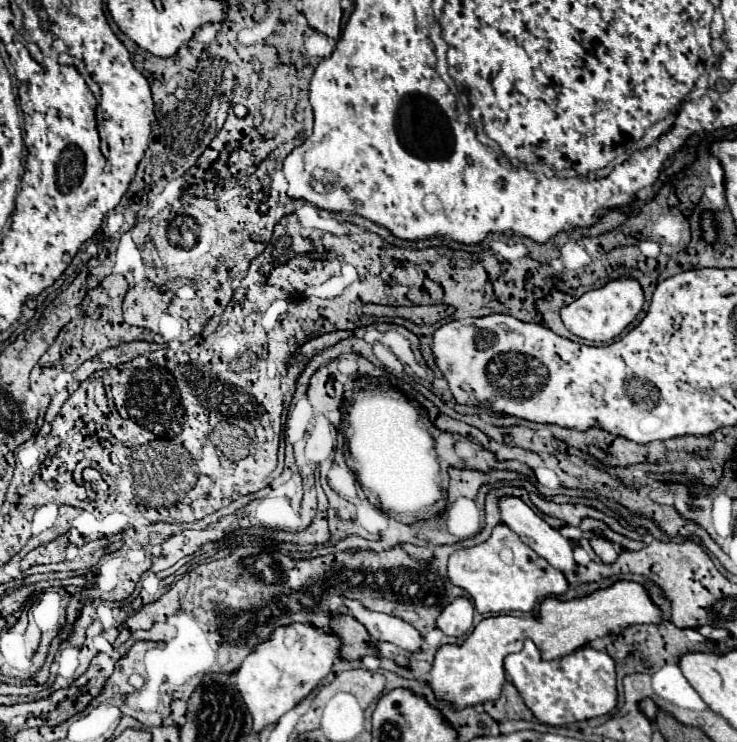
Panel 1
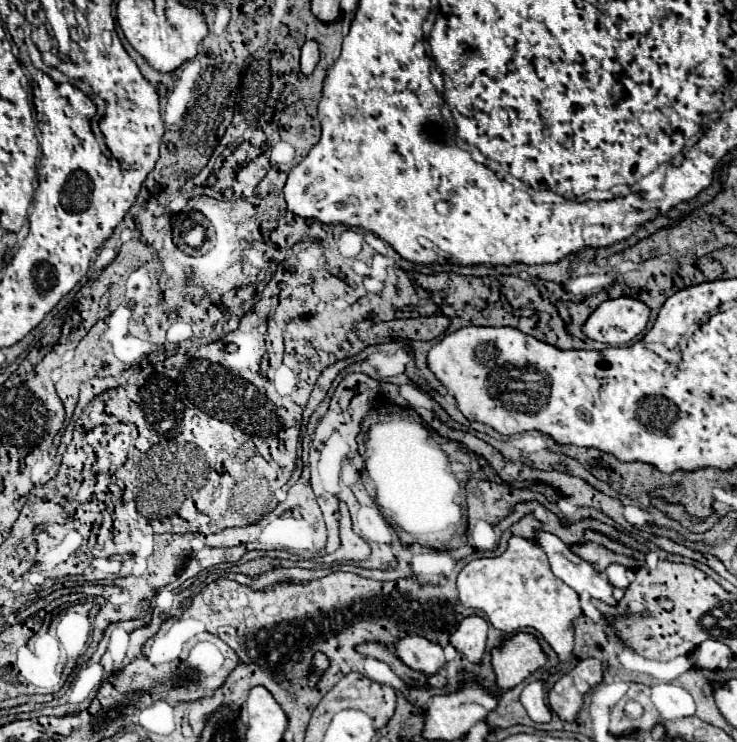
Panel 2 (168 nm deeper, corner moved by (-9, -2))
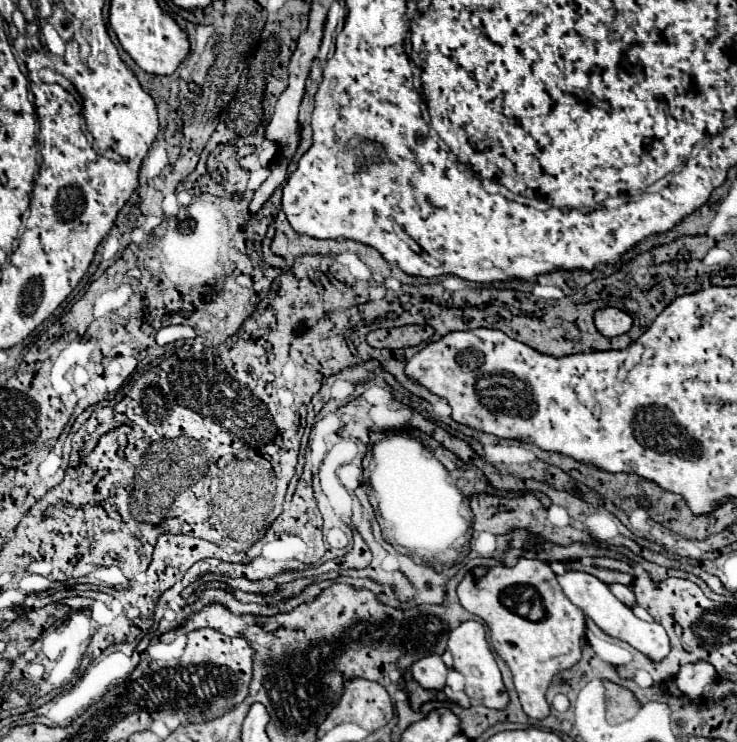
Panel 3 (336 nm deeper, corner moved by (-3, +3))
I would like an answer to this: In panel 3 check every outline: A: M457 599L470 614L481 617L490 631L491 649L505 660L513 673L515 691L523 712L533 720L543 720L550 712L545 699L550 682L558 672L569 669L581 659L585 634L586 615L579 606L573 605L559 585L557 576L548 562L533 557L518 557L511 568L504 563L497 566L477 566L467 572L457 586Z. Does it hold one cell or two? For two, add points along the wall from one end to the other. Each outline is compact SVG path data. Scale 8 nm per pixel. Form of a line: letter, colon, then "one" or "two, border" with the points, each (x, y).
A: one

